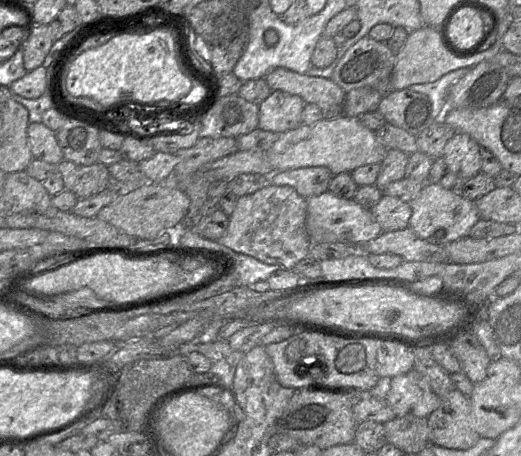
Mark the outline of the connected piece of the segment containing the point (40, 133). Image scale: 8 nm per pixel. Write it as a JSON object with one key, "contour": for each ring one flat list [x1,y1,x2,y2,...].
{"contour":[[42,122,30,123,27,129,27,136,33,158,55,166,64,159,56,133]]}

